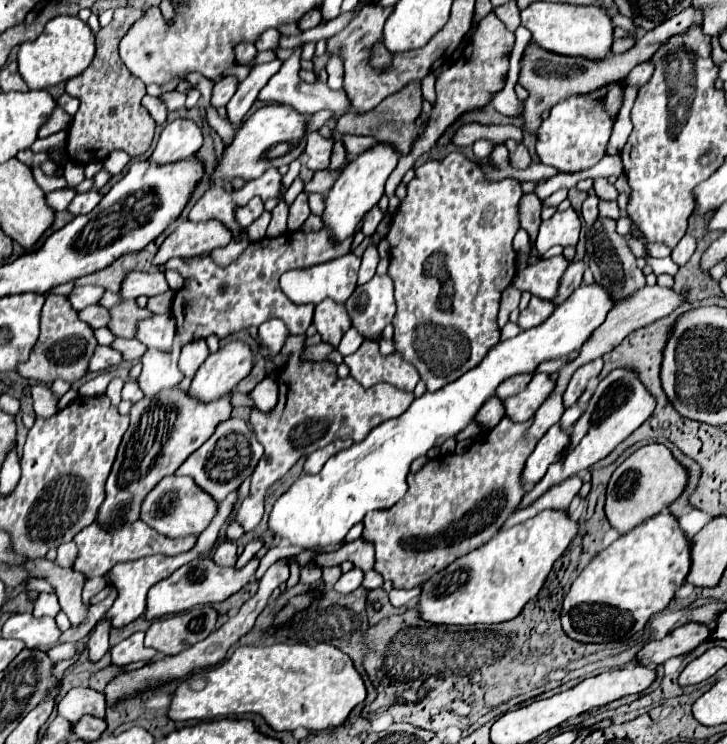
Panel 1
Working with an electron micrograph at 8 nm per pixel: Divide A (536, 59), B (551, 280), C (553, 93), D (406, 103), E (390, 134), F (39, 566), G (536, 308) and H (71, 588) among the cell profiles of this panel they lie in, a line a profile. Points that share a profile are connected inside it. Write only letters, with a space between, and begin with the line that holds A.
A C
B
D E
F H
G

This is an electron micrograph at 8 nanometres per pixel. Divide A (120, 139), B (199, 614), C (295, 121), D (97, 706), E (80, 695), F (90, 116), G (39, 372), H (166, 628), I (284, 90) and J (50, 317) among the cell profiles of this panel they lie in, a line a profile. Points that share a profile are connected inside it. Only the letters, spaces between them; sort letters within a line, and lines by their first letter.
A F
B H
C
D E
G J
I

